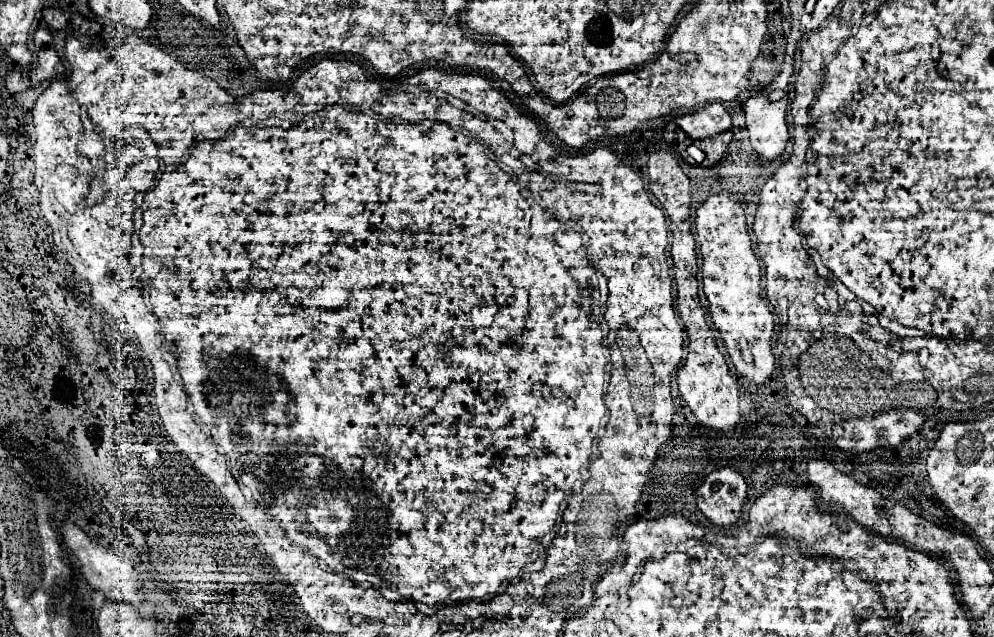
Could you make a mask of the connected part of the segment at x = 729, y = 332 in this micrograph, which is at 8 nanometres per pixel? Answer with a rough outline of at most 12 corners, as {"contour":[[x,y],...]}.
{"contour":[[742,207],[696,211],[704,293],[738,375],[774,371],[774,319]]}

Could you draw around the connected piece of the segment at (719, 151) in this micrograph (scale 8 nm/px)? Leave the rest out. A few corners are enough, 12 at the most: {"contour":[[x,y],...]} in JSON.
{"contour":[[732,131],[708,139],[694,145],[706,153],[702,167],[716,165],[722,159]]}

